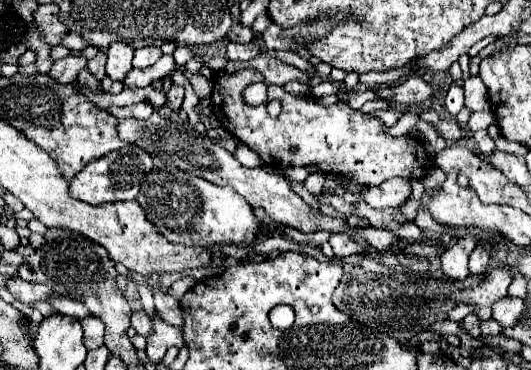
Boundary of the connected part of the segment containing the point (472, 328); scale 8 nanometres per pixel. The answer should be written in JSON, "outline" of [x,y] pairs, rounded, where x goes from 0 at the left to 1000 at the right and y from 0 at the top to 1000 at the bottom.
{"outline":[[[883,849],[872,862],[874,886],[887,908],[898,916],[904,916],[906,908],[904,873],[902,859],[895,849]]]}

